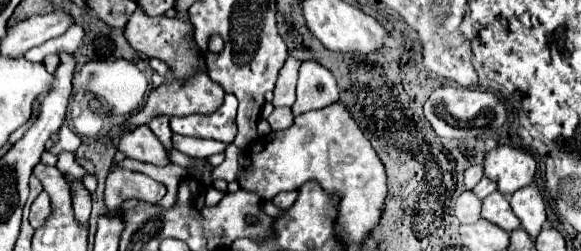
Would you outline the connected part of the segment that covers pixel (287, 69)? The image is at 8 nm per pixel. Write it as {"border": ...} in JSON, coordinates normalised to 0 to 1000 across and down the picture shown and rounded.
{"border":[[[504,223],[494,231],[491,263],[480,287],[477,335],[473,335],[473,390],[470,390],[470,422],[504,422],[508,406],[508,335],[511,335],[511,295],[515,295],[515,263],[518,247]]]}

